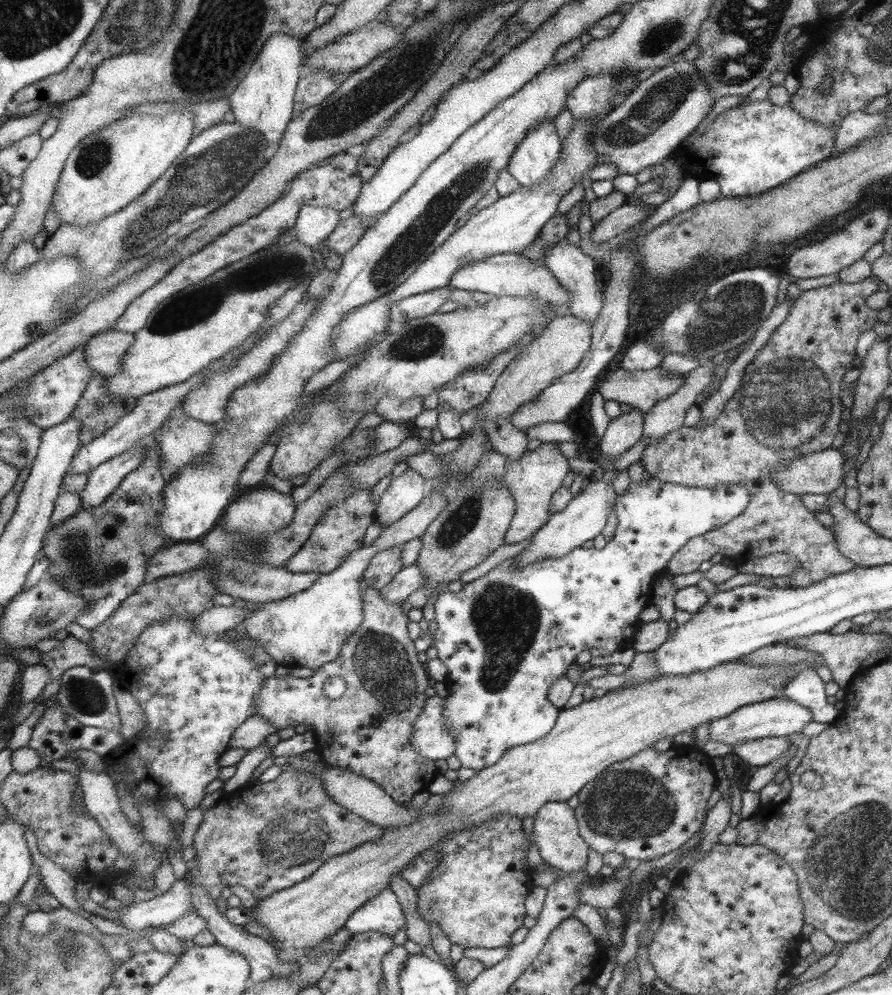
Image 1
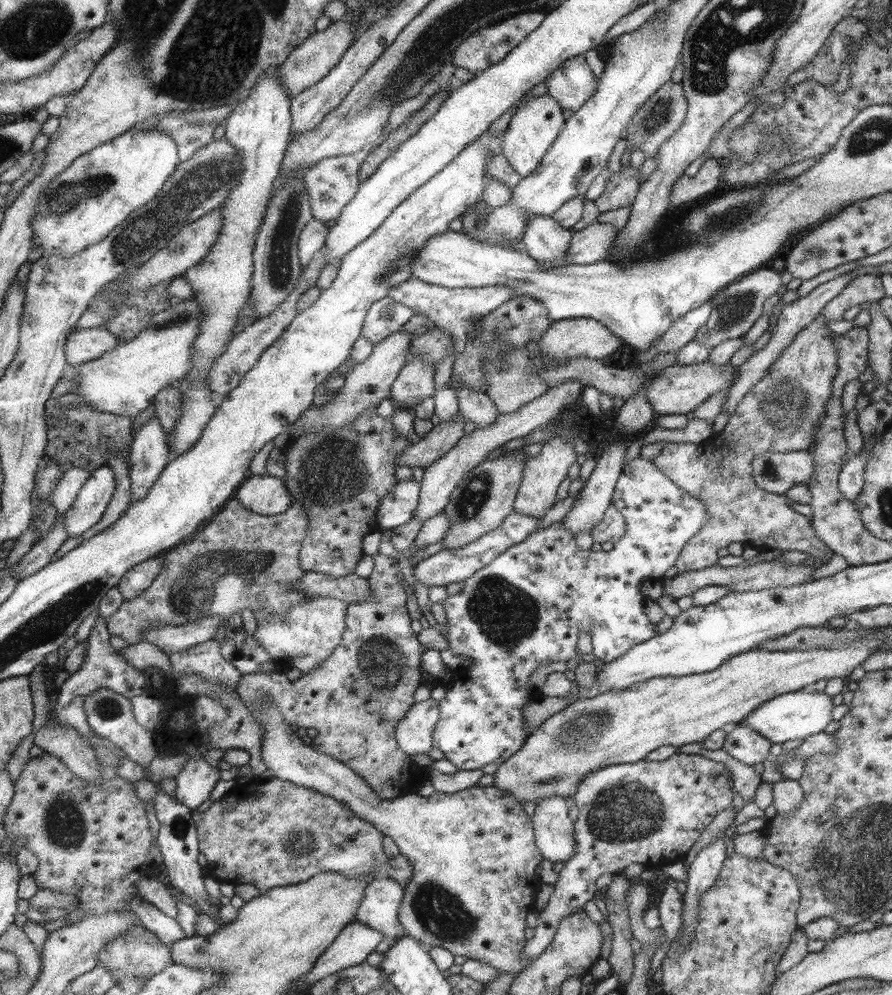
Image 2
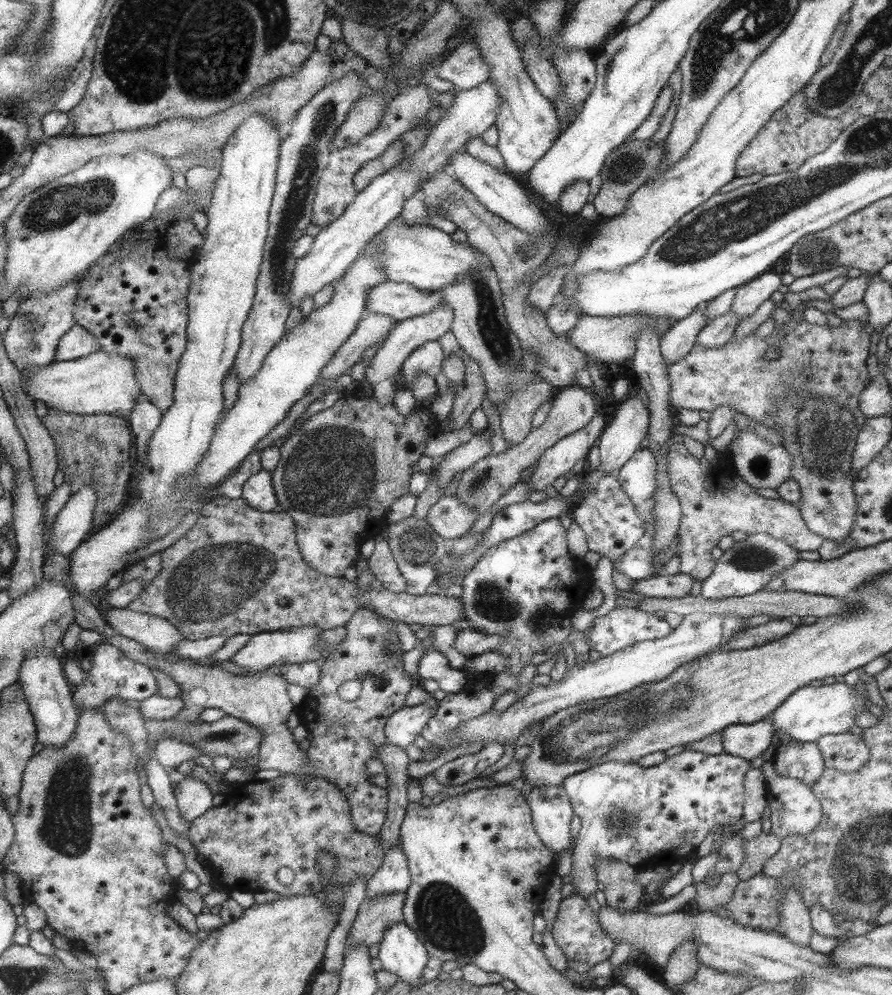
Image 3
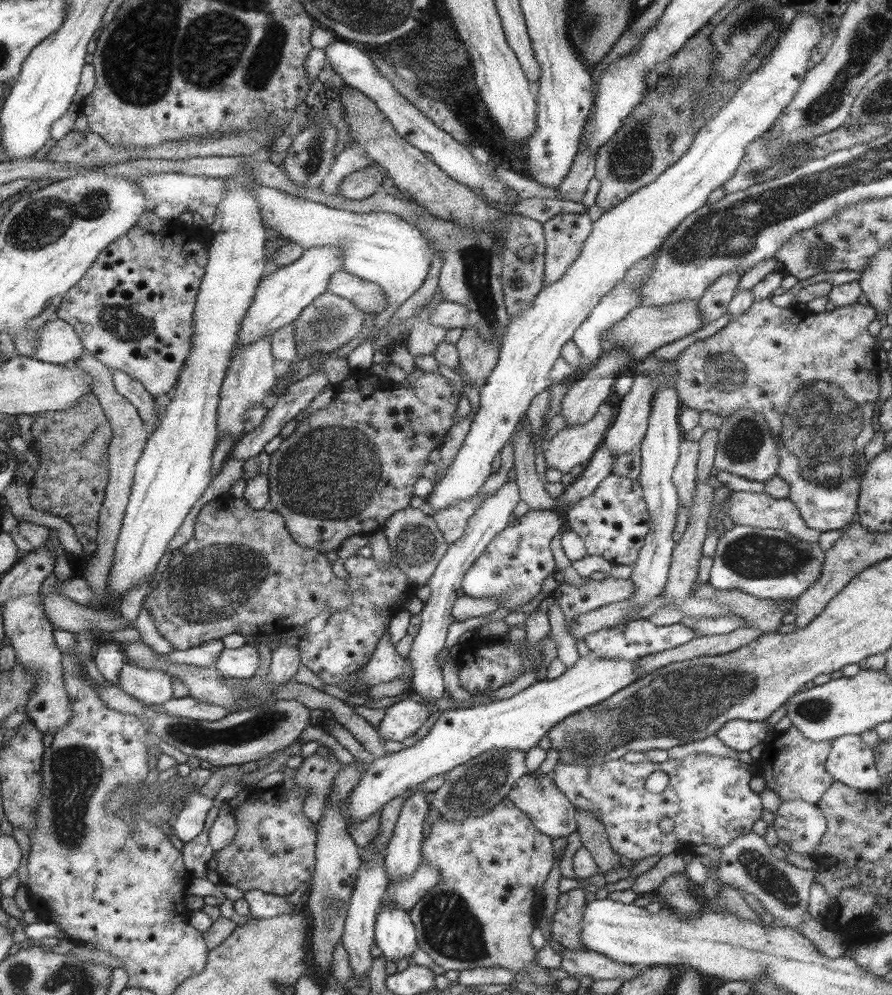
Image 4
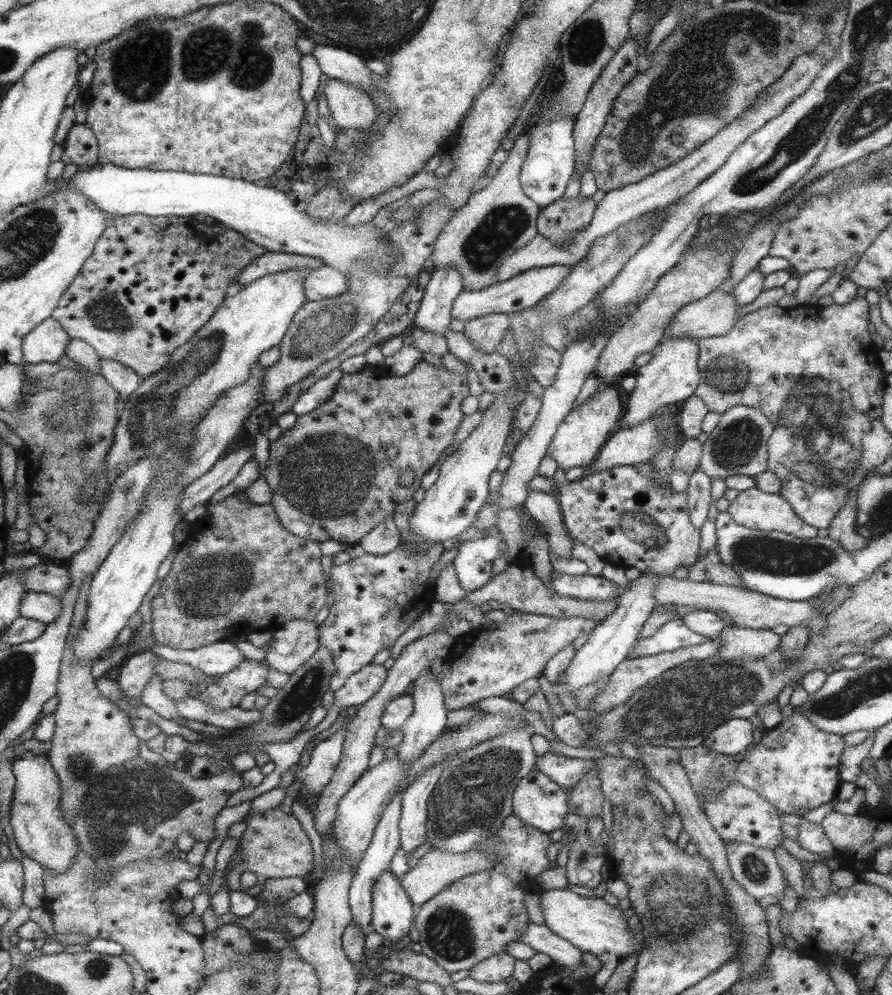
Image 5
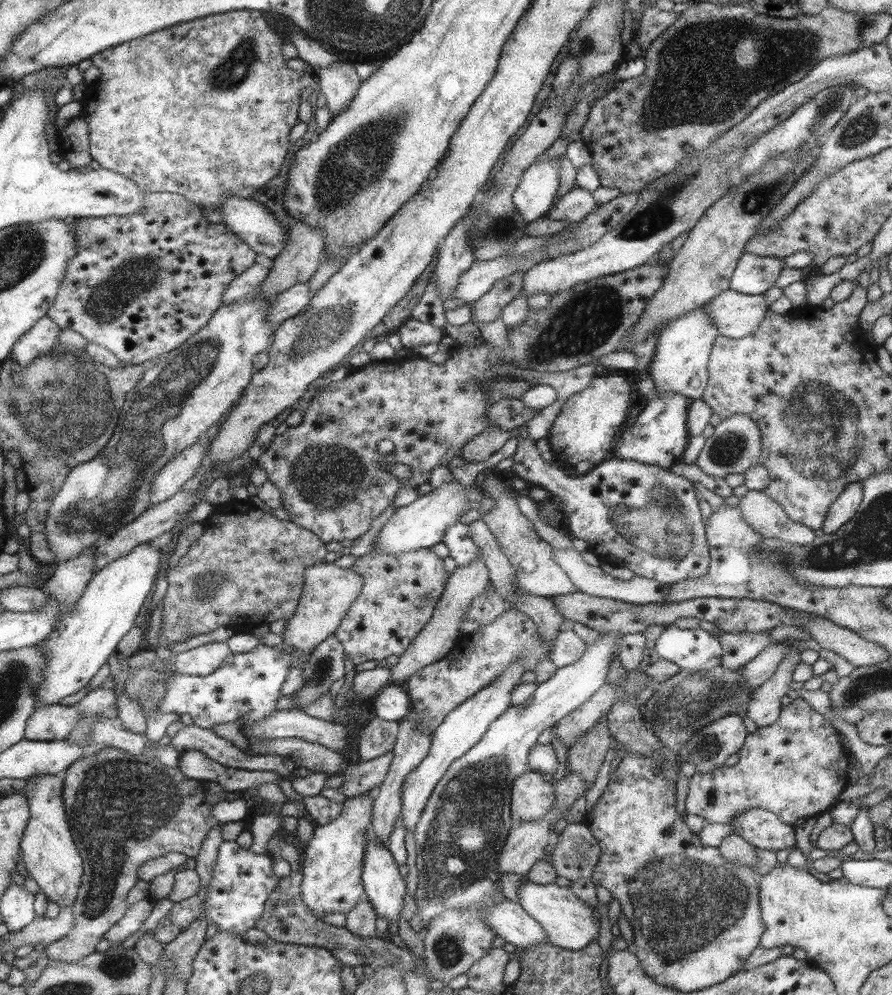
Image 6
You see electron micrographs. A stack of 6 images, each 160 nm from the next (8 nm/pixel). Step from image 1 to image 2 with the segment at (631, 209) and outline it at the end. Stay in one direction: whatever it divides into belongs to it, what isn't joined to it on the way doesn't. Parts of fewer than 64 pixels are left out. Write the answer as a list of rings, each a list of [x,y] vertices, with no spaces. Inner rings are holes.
[[[593,221],[583,229],[575,231],[565,249],[564,262],[575,265],[589,265],[603,261],[607,248],[611,244],[617,230],[609,223]]]

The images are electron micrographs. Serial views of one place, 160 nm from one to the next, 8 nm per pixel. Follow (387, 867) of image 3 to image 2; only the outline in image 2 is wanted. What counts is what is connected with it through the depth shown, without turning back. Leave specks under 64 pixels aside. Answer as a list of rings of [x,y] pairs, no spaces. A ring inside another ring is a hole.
[[[371,879],[355,912],[355,920],[394,940],[404,934],[397,918],[404,887],[395,879]]]

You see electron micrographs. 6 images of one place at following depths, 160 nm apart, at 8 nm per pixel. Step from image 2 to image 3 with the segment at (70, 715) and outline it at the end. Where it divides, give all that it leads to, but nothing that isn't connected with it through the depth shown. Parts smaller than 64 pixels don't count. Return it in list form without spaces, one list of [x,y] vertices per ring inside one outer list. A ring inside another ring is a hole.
[[[97,644],[91,660],[94,667],[88,671],[88,679],[74,687],[74,701],[78,708],[105,705],[108,698],[113,697],[123,697],[126,701],[140,704],[159,692],[159,683],[152,668],[131,660],[113,644]]]

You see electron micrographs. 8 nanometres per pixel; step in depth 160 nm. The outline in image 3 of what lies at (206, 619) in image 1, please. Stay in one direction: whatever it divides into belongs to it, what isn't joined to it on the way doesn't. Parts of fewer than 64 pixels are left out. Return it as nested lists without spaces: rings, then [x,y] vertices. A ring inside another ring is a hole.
[[[109,607],[106,623],[119,635],[140,642],[158,653],[174,652],[174,648],[184,636],[170,621],[156,615],[145,615],[126,608]]]

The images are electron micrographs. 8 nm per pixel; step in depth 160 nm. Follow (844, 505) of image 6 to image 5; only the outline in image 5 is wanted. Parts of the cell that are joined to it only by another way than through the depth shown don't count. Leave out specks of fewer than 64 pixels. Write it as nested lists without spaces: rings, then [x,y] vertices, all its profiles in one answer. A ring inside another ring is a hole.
[[[855,489],[848,494],[845,506],[837,512],[831,524],[827,525],[827,537],[839,544],[845,552],[855,552],[867,546],[867,541],[855,533],[856,529],[856,494]]]

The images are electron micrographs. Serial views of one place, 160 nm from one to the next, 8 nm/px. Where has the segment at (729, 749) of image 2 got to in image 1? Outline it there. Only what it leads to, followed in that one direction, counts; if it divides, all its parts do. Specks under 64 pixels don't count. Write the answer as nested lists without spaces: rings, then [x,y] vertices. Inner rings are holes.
[[[787,736],[744,740],[731,745],[733,755],[737,759],[749,766],[757,767],[768,765],[769,762],[781,758],[781,754],[785,754],[787,748],[791,748]]]

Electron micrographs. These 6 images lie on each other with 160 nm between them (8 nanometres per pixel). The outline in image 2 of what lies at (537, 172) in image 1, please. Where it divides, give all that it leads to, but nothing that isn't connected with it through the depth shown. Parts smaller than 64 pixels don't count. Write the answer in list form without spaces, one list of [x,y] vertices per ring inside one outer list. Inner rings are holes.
[[[526,94],[516,103],[516,112],[510,116],[511,120],[503,133],[500,153],[519,176],[524,177],[535,172],[544,154],[564,129],[564,118],[557,103],[556,99],[546,95],[526,97]]]

